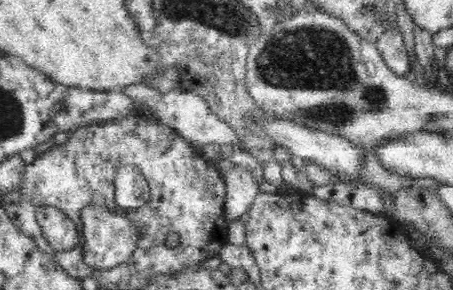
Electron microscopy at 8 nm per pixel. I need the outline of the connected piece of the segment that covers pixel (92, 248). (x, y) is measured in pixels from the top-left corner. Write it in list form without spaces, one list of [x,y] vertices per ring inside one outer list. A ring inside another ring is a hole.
[[[85,206],[81,212],[81,220],[83,220],[83,237],[85,237],[83,259],[91,267],[110,269],[125,262],[136,247],[136,240],[140,237],[138,230],[132,227],[128,218],[115,214],[104,206]]]

